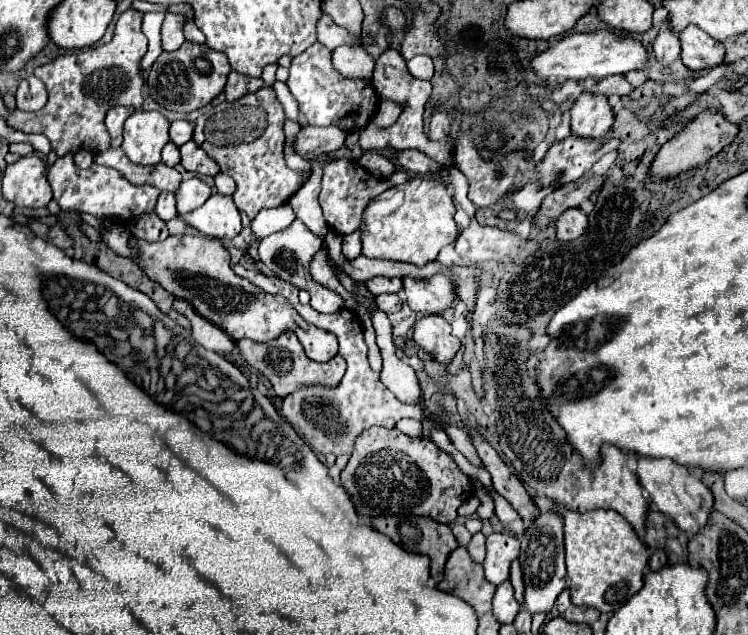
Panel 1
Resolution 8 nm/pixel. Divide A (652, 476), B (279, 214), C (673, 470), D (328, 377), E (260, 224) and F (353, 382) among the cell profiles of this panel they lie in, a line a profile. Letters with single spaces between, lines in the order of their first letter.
A C
B E
D
F

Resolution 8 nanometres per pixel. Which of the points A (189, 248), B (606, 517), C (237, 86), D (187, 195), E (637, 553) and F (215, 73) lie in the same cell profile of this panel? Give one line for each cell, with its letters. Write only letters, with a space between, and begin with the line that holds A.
A
B E
C
D
F

